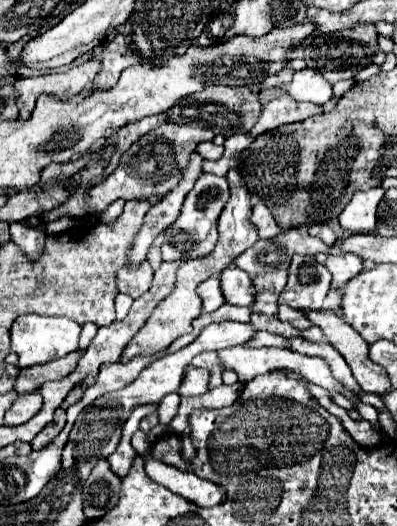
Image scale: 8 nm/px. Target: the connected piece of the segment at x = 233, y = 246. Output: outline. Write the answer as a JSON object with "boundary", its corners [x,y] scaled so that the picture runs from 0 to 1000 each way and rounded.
{"boundary":[[[584,319],[574,327],[574,350],[579,350],[579,380],[569,384],[559,407],[554,407],[554,418],[549,418],[549,464],[539,471],[534,483],[514,487],[514,490],[494,490],[494,494],[469,494],[448,521],[443,521],[443,548],[433,551],[433,559],[408,570],[383,601],[373,605],[373,612],[353,624],[353,631],[322,650],[317,665],[307,669],[302,677],[302,688],[327,688],[338,677],[348,673],[393,673],[393,669],[408,669],[418,665],[443,643],[484,631],[484,608],[499,605],[509,597],[509,570],[504,563],[494,559],[494,548],[504,536],[514,536],[519,529],[529,525],[549,525],[564,510],[574,510],[594,487],[605,487],[615,475],[635,471],[640,460],[650,456],[650,445],[640,437],[640,430],[630,426],[630,407],[635,407],[635,388],[630,388],[630,365],[625,357],[615,354],[615,342],[605,335],[605,327],[594,319]]]}

